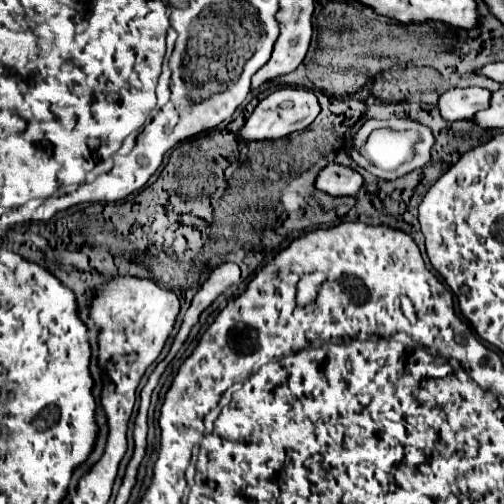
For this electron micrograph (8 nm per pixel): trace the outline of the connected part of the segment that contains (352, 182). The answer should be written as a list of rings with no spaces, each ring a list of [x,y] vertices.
[[[329,163],[317,177],[317,189],[341,197],[341,195],[357,195],[363,189],[363,177],[351,167],[343,167],[337,163]]]

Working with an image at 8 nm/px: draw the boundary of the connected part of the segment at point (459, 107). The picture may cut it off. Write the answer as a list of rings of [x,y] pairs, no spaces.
[[[467,87],[467,89],[449,89],[439,97],[441,117],[447,121],[471,119],[477,111],[487,109],[491,105],[491,91],[483,87]]]

